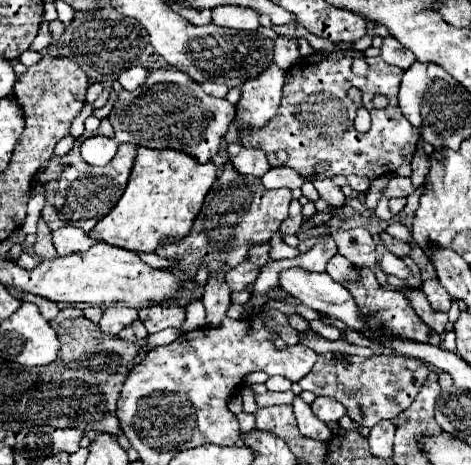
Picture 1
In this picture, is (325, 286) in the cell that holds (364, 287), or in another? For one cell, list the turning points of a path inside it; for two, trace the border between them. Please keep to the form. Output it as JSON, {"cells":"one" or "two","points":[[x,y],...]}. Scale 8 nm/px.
{"cells":"two","points":[[343,284],[354,298],[356,305],[360,308],[363,318],[368,322]]}

